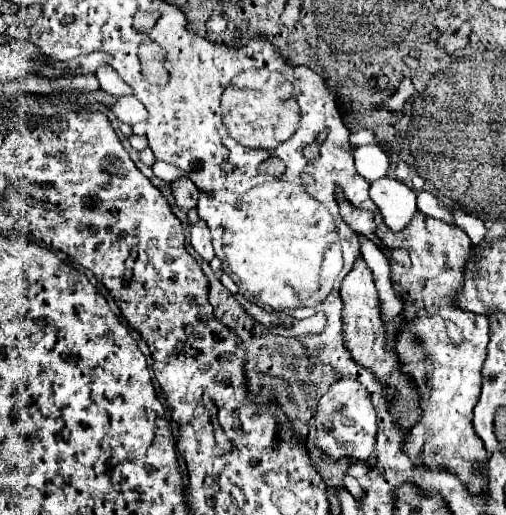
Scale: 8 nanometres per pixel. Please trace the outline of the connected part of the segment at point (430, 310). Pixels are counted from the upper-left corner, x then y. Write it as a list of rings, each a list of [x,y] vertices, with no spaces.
[[[339,196],[337,202],[339,202],[339,208],[341,208],[343,220],[357,234],[367,236],[377,246],[381,246],[387,254],[391,254],[397,248],[405,248],[409,252],[409,258],[411,258],[411,260],[401,260],[401,262],[391,260],[391,278],[393,278],[395,290],[403,296],[403,302],[405,302],[403,314],[409,322],[409,326],[401,332],[395,348],[397,348],[403,372],[407,372],[419,386],[421,408],[423,408],[423,418],[411,428],[411,432],[405,440],[407,442],[405,448],[407,448],[409,458],[415,464],[427,464],[431,470],[445,468],[445,470],[457,474],[471,488],[473,494],[487,492],[487,480],[483,480],[481,472],[473,470],[473,462],[487,460],[487,452],[483,448],[483,442],[477,436],[477,432],[473,430],[473,406],[475,406],[475,402],[479,398],[479,392],[481,392],[481,366],[487,358],[489,322],[487,322],[487,316],[465,312],[451,302],[451,296],[463,284],[463,268],[465,268],[467,258],[471,254],[469,236],[459,226],[447,224],[443,220],[429,218],[419,210],[413,214],[411,222],[401,232],[393,232],[385,224],[383,214],[379,210],[369,212],[369,210],[353,208],[353,204],[345,196]]]

